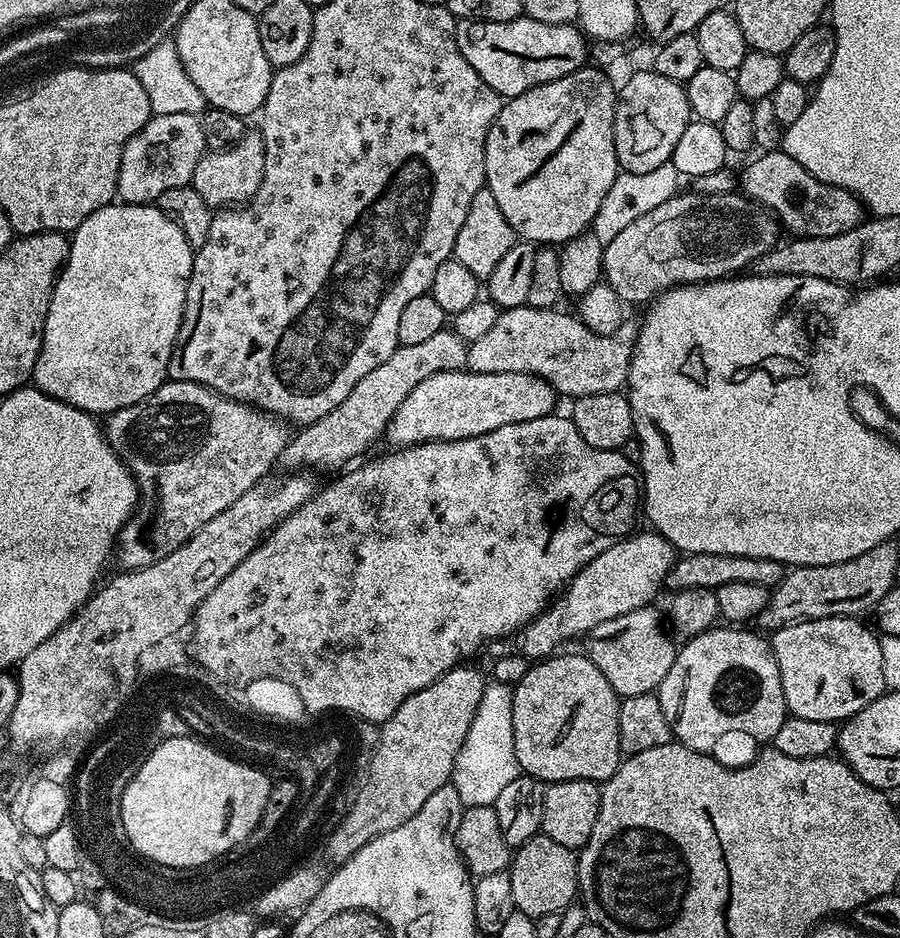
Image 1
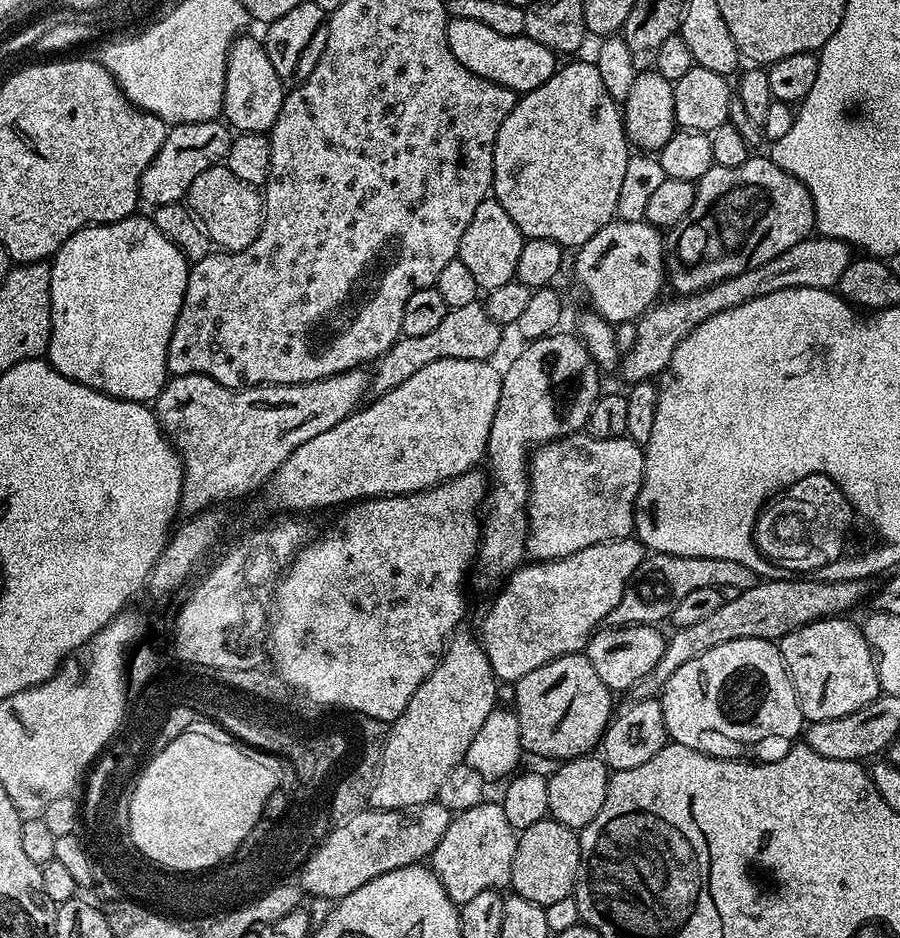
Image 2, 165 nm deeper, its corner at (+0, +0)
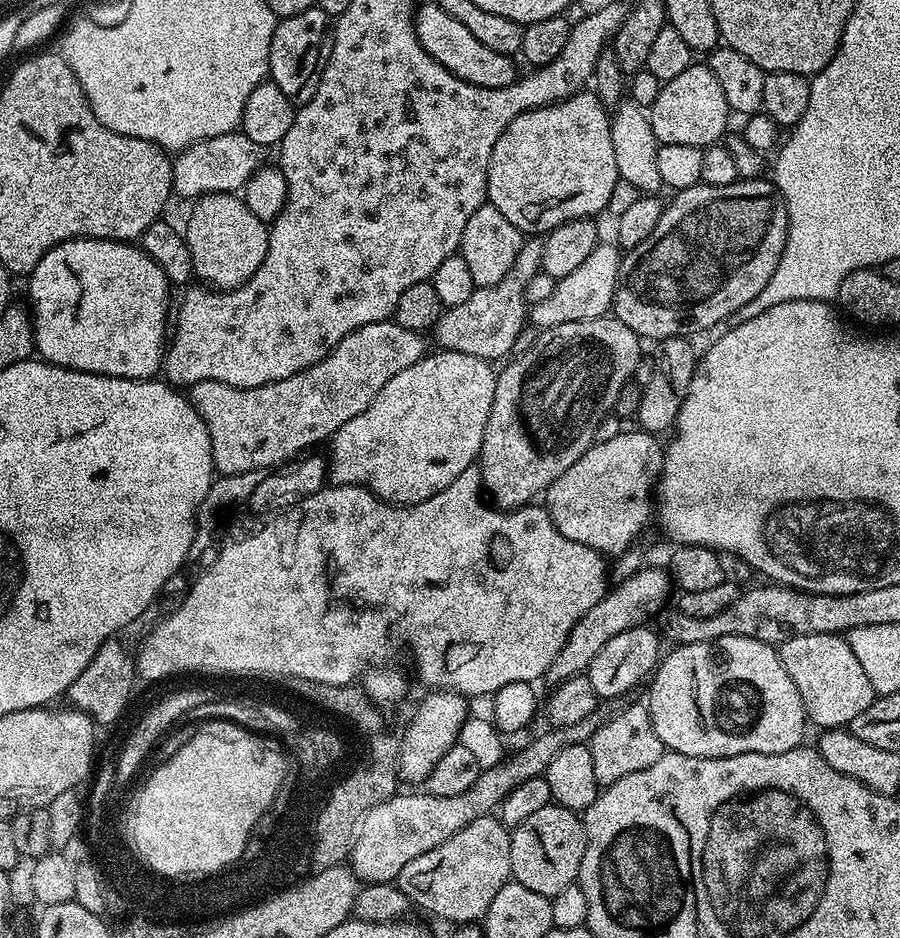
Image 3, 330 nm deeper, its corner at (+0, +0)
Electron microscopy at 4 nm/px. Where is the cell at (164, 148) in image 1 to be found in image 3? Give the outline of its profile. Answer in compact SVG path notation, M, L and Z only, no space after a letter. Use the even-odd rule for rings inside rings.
M242 130L218 134L214 138L200 140L179 153L172 161L172 191L177 197L199 198L209 192L239 193L244 183L266 160L265 149L258 142L250 142Z

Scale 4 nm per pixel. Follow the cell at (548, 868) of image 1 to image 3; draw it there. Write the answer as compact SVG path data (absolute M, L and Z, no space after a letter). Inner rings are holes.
M555 802L547 804L526 818L526 822L511 829L509 840L511 879L515 883L549 898L566 890L566 886L577 883L582 854L586 854L586 830L577 813Z

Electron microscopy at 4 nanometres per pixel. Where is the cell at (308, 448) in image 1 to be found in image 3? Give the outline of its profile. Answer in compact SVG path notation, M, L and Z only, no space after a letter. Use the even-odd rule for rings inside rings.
M525 239L522 250L518 250L518 258L514 258L514 266L510 266L502 282L494 282L494 286L485 288L476 287L466 302L453 308L444 308L434 329L436 340L440 343L437 345L446 352L470 354L489 362L503 361L517 341L519 332L526 327L526 285L530 283L530 278L534 278L534 274L542 271L543 245L543 239Z

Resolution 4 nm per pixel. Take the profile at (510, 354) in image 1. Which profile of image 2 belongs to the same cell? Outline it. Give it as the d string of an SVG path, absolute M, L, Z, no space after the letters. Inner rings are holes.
M813 234L807 240L790 246L790 250L778 254L778 258L770 258L770 262L762 262L762 266L747 268L742 274L734 274L732 278L710 286L705 292L692 292L689 296L677 295L672 298L676 300L665 299L663 302L657 302L636 324L636 341L629 352L623 353L619 363L619 375L624 375L629 382L652 380L659 372L661 375L667 369L678 342L682 342L682 338L686 338L686 334L693 332L699 324L706 322L706 318L727 308L742 306L742 302L762 298L762 294L774 294L774 290L835 289L853 259L853 249L843 240Z

